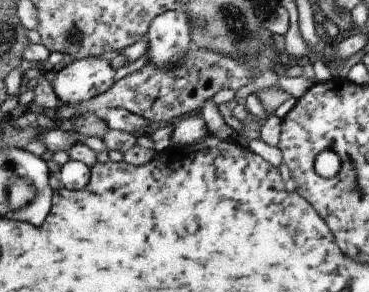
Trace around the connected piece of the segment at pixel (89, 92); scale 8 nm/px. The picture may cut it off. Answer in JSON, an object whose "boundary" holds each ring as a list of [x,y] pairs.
{"boundary":[[[95,56],[72,60],[66,66],[58,68],[50,84],[58,99],[67,105],[75,105],[105,93],[115,83],[113,79],[115,79],[115,70],[110,62]]]}

